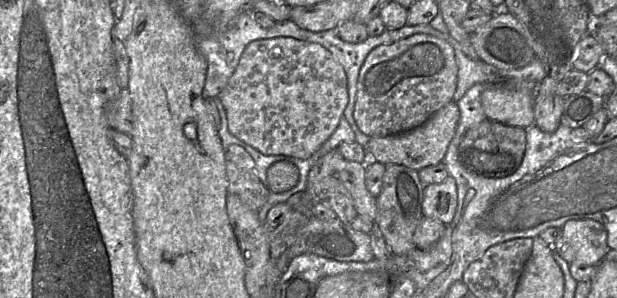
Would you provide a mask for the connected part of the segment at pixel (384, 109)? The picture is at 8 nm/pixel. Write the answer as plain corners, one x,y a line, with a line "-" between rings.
415,34
374,48
366,57
357,80
354,120
368,137
396,135
423,125
453,100
458,82
454,48
428,34

